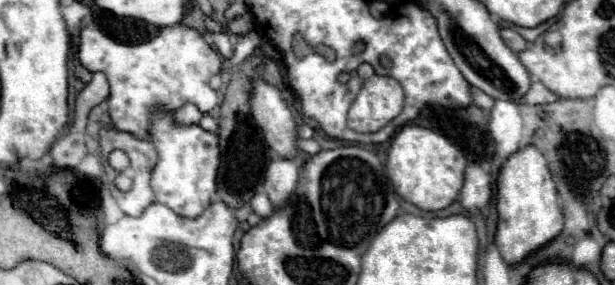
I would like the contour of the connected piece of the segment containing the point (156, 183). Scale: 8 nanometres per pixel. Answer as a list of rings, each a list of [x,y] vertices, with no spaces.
[[[158,114],[150,140],[158,150],[158,164],[152,170],[152,190],[156,202],[168,206],[184,218],[198,218],[216,196],[216,170],[220,148],[216,146],[216,134],[196,126],[178,126],[172,122],[174,114]]]

